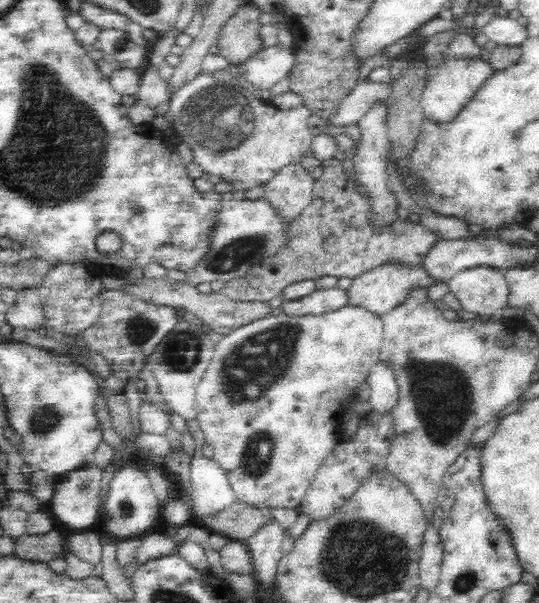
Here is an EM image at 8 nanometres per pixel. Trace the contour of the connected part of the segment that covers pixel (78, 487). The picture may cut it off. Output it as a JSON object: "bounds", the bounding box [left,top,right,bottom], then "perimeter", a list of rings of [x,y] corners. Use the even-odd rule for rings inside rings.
{"bounds":[48,459,101,531],"perimeter":[[[90,459],[85,467],[66,473],[64,479],[56,485],[53,497],[48,501],[51,515],[71,529],[80,531],[95,528],[100,514],[101,475],[101,469],[90,466]]]}

